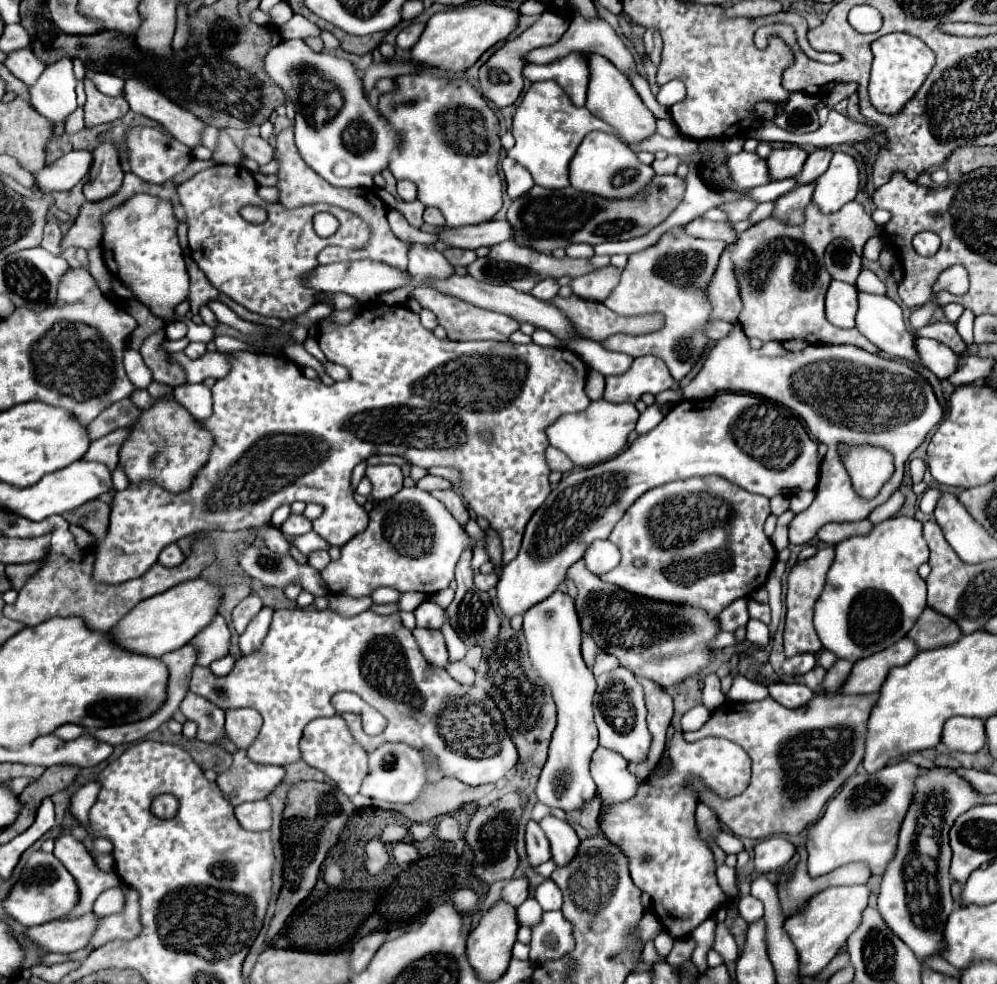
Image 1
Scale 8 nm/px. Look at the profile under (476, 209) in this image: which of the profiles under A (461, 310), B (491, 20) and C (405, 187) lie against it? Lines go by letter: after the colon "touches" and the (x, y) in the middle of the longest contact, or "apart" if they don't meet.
A: apart
B: touches (440, 72)
C: touches (410, 181)

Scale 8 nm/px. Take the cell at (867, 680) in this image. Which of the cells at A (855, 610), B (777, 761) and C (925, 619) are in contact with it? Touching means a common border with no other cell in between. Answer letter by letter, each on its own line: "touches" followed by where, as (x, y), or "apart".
A: touches (880, 650)
B: touches (856, 694)
C: touches (913, 642)

